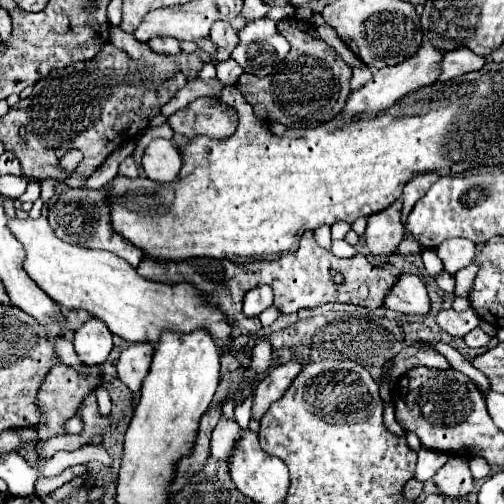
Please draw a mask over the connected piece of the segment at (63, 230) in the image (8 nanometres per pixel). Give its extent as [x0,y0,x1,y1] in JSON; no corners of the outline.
[48,188,142,268]

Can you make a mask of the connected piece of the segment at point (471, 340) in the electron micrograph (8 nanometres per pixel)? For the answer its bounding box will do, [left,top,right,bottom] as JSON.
[464,328,490,346]

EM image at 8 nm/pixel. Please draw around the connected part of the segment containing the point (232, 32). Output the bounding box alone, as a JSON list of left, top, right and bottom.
[210,22,238,62]

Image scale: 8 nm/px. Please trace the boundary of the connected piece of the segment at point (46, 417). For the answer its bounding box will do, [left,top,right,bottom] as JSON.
[36,362,102,438]

